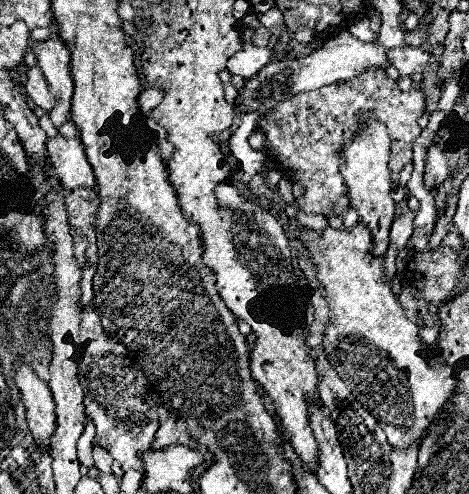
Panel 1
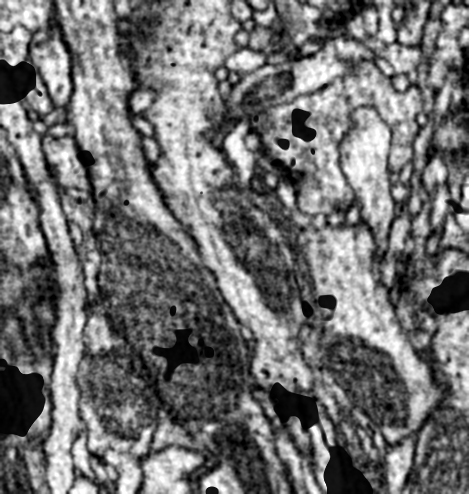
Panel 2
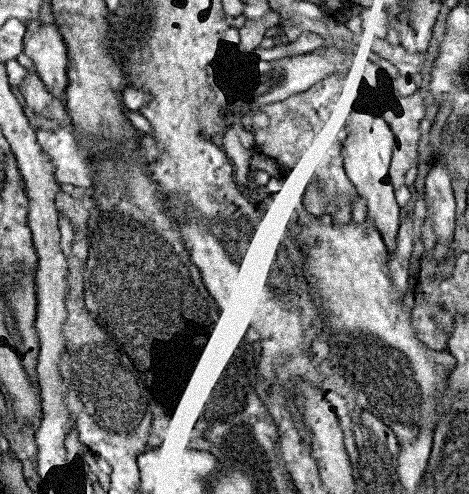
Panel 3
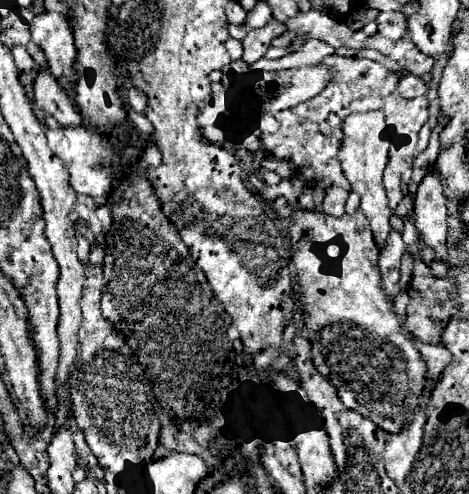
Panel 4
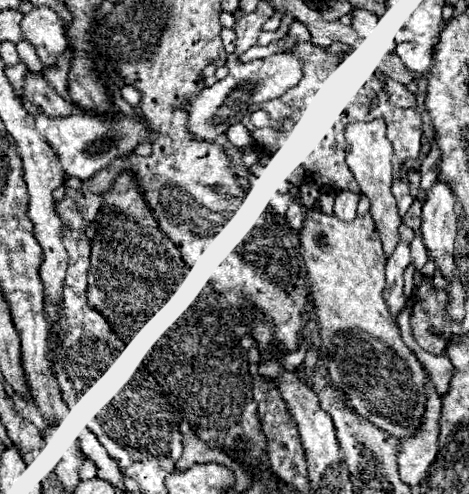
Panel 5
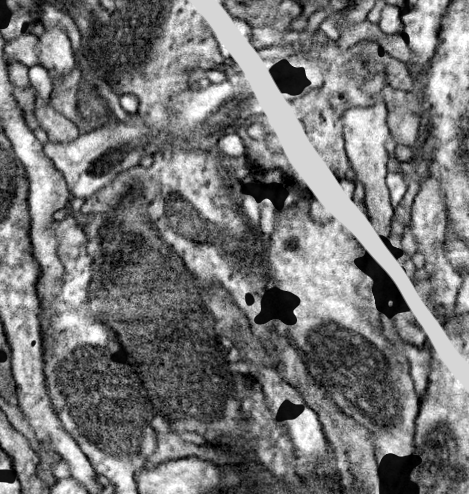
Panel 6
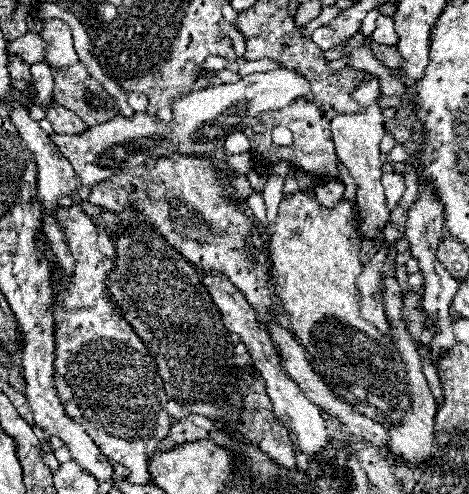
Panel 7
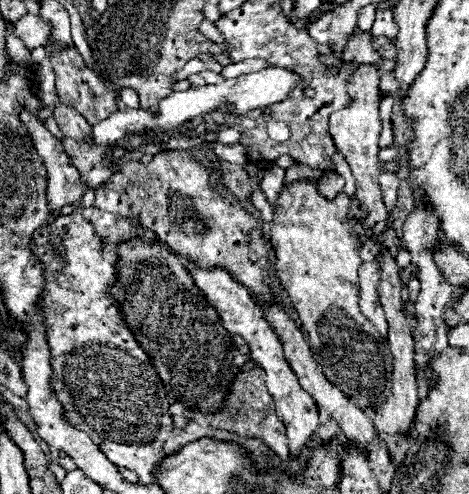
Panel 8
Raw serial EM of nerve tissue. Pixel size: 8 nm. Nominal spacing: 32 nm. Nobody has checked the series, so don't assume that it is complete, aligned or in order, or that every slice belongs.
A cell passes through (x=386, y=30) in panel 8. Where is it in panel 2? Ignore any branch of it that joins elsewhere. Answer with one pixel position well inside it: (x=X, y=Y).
(x=371, y=17)

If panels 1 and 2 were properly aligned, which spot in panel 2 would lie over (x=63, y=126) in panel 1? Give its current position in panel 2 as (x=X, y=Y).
(x=57, y=128)

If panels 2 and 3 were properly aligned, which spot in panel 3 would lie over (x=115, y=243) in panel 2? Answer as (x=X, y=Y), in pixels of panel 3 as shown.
(x=106, y=240)

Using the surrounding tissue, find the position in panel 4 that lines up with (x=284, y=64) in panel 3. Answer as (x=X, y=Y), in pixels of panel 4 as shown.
(x=291, y=73)

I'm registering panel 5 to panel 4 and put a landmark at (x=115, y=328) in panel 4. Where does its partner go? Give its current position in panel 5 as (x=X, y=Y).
(x=102, y=319)

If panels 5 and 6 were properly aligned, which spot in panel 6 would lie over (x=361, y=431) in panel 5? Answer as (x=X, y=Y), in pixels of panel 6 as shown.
(x=346, y=430)

